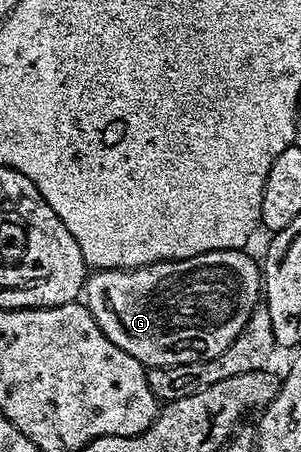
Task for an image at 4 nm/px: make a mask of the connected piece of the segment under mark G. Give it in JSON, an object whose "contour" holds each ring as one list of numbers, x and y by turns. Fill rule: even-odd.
{"contour":[[227,248,226,250,214,250,206,254,198,254,194,258,186,258,185,260,163,260,157,264,147,264,141,268,101,268,93,271,85,283,83,295,86,297,86,306,98,322,102,334,106,334,106,338,110,338,110,342,114,342,114,346,118,346,122,350,126,350,126,354,138,358,138,362,143,364,145,369,169,368,175,364,206,362,210,358,218,358,218,354,222,354,222,350,226,350,226,346,230,346,230,342,234,342,234,338,238,338,238,334,242,334,250,314,254,314,256,305,261,303,262,268,257,261,255,264,246,253,247,251,238,248]]}

